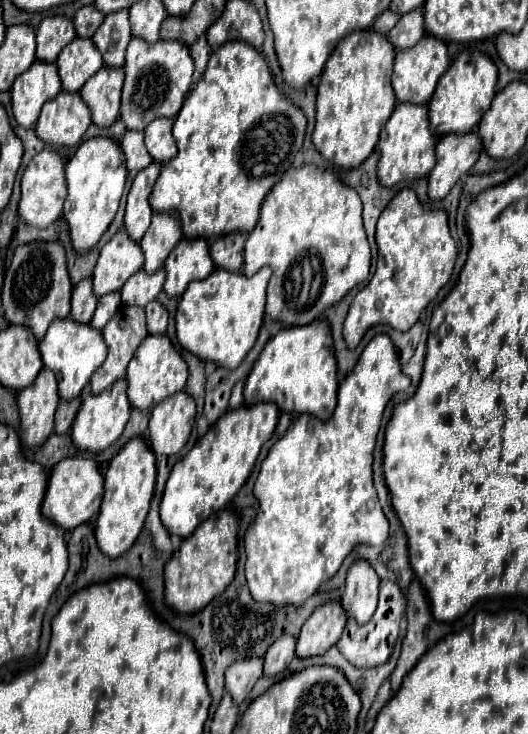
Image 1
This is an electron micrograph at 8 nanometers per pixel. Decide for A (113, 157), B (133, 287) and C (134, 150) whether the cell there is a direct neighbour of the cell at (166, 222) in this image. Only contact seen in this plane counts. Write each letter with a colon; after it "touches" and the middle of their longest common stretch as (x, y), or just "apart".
A: apart
B: touches (151, 273)
C: apart

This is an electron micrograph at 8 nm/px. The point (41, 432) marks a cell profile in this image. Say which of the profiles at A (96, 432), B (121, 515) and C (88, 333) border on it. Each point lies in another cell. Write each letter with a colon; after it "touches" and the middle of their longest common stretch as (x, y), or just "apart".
A: apart
B: apart
C: touches (55, 380)

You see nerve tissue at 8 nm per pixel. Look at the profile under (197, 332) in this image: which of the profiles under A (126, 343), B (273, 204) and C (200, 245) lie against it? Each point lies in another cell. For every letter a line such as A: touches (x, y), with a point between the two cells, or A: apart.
A: apart
B: touches (267, 285)
C: touches (196, 279)

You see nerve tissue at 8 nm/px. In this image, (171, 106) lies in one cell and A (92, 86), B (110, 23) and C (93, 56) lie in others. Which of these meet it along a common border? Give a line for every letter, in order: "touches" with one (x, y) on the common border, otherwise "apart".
A: touches (121, 92)
B: touches (125, 51)
C: apart

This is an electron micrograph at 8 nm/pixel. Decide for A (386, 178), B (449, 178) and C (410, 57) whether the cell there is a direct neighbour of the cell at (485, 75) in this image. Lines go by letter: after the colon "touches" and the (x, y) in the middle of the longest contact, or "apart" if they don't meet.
A: touches (428, 124)
B: touches (455, 133)
C: touches (436, 83)

